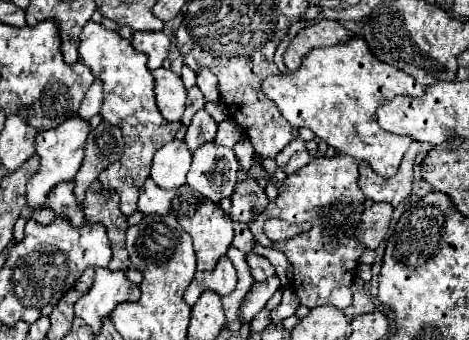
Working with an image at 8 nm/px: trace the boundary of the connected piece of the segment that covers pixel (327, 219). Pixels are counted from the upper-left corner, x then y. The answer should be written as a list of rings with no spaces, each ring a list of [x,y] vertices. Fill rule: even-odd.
[[[350,155],[314,157],[306,167],[286,175],[278,185],[278,197],[270,203],[266,213],[258,215],[254,227],[256,241],[264,247],[280,249],[294,267],[292,289],[296,291],[300,305],[314,309],[318,305],[334,305],[346,309],[352,301],[352,281],[356,277],[358,261],[366,247],[356,239],[360,219],[364,213],[364,201],[358,187],[358,161]],[[270,217],[280,217],[288,223],[312,223],[312,229],[300,233],[288,241],[270,241],[262,229],[262,223]]]

